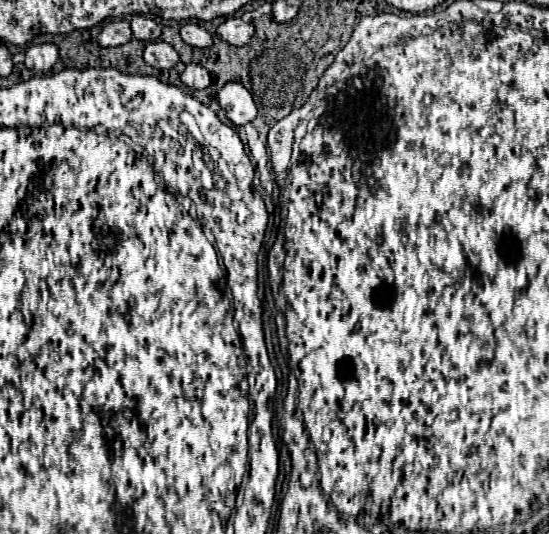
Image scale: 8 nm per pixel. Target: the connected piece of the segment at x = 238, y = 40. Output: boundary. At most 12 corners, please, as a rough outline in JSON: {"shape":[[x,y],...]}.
{"shape":[[230,17],[216,29],[222,41],[242,47],[254,25]]}

